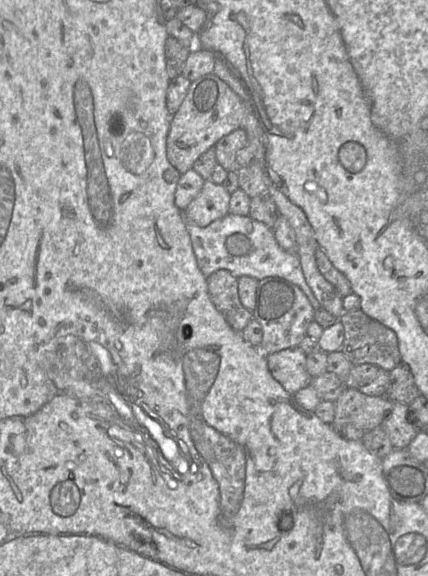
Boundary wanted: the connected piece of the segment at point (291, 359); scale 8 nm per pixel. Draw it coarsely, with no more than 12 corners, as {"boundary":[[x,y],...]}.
{"boundary":[[299,347],[266,357],[273,378],[291,395],[310,385]]}

